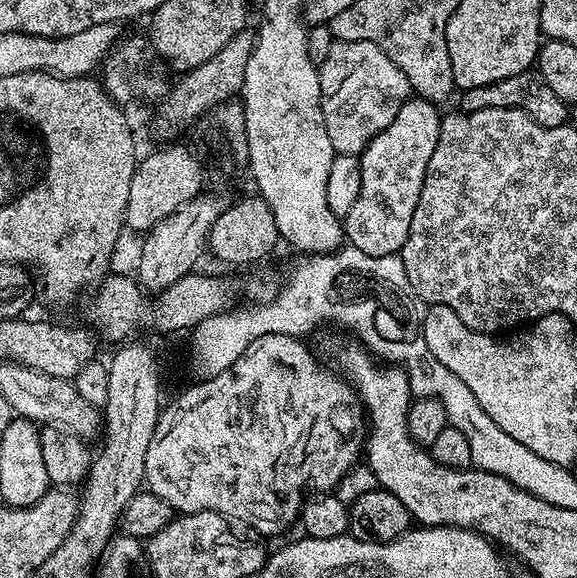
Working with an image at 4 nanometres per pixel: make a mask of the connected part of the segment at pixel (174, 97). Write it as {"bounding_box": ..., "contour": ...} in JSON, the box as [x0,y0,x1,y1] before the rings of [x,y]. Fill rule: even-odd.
{"bounding_box":[157,32,254,140],"contour":[[[242,32],[227,40],[211,60],[199,64],[193,70],[186,70],[181,78],[172,83],[169,93],[160,99],[157,110],[157,134],[161,140],[177,140],[181,133],[188,131],[198,118],[202,118],[211,108],[236,99],[240,95],[247,76],[247,60],[253,51],[254,35]]]}

